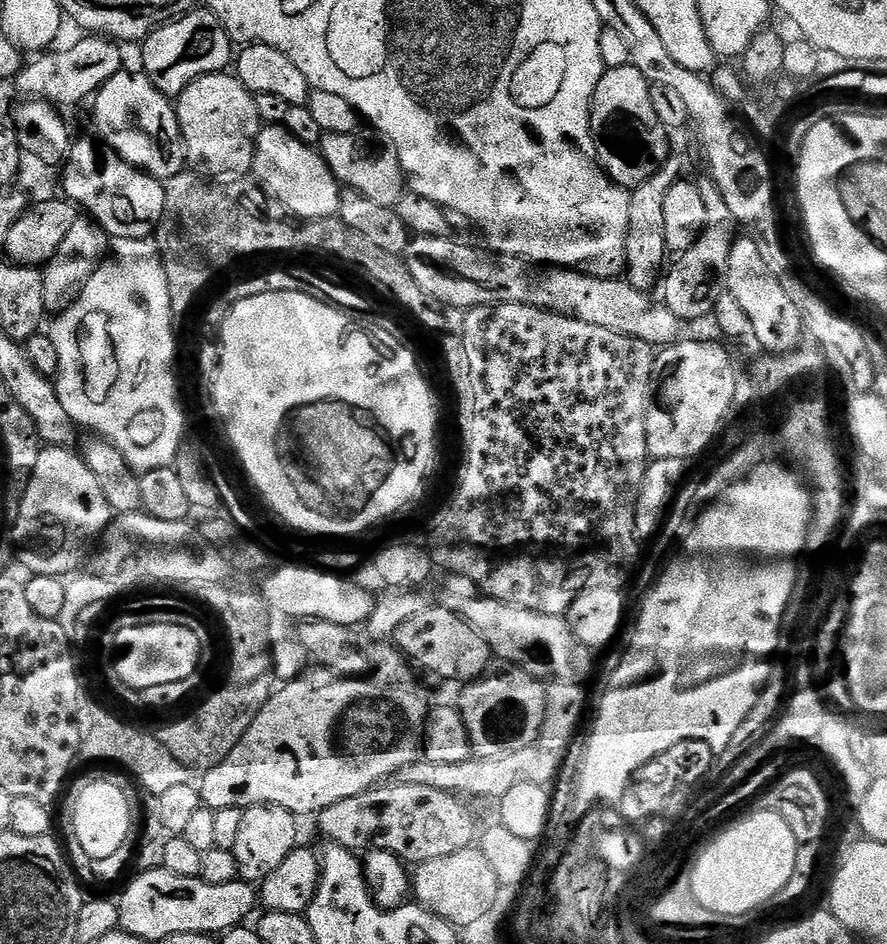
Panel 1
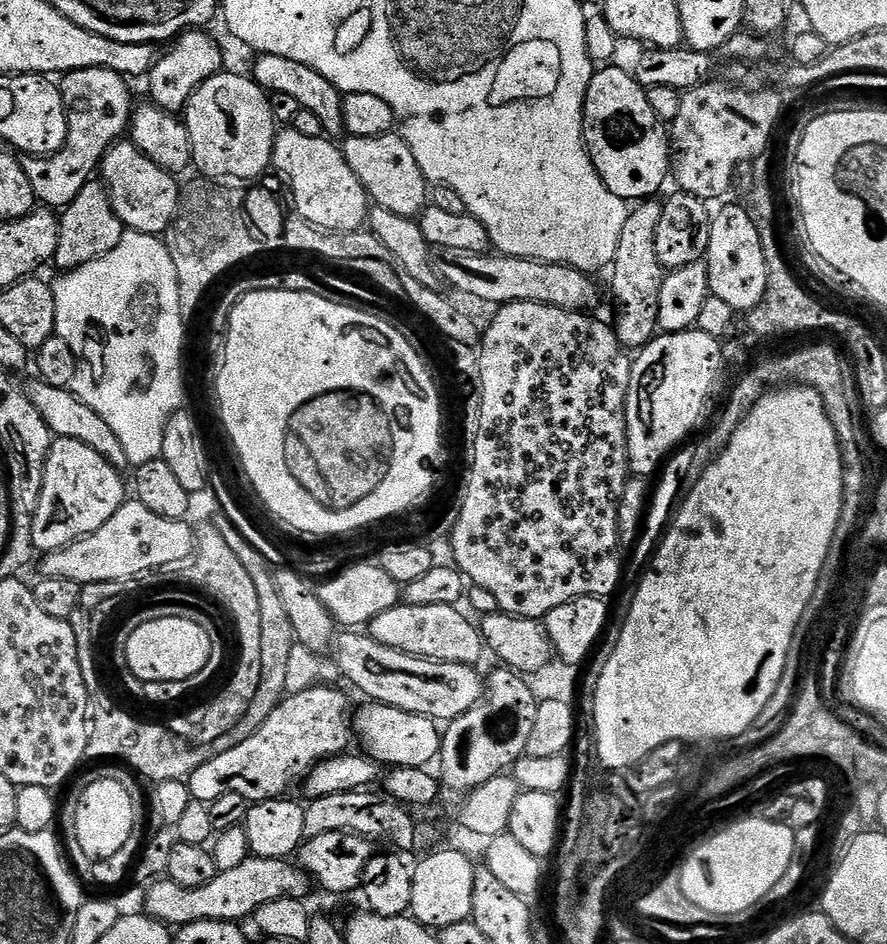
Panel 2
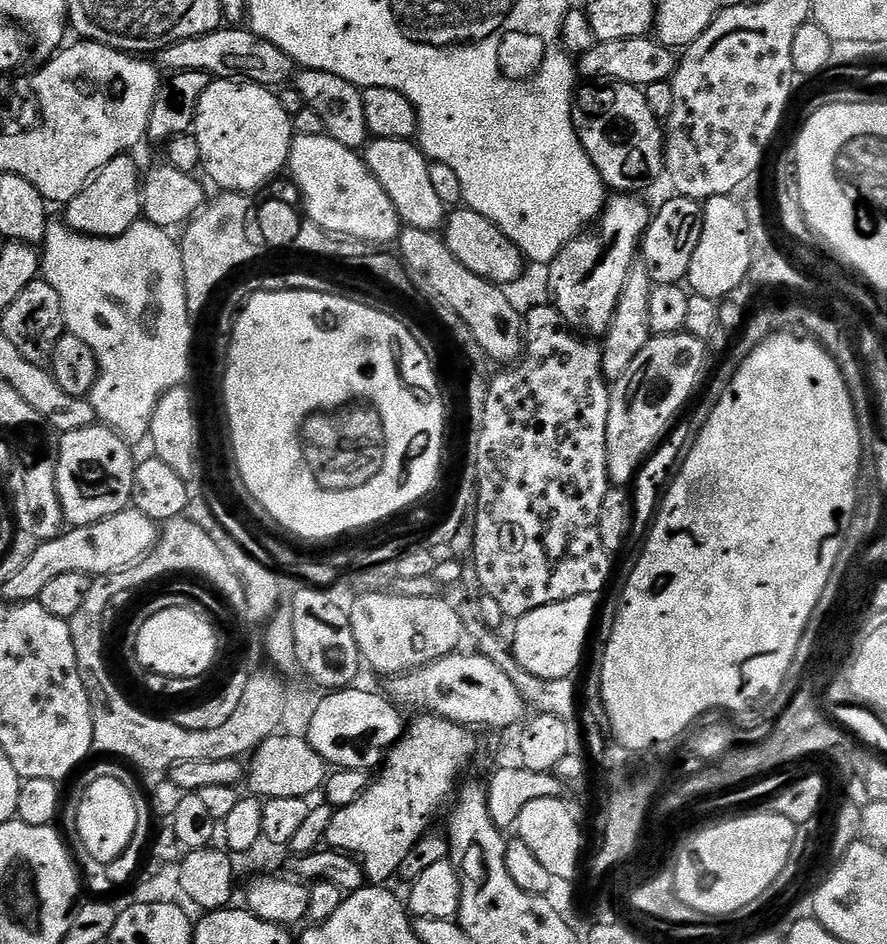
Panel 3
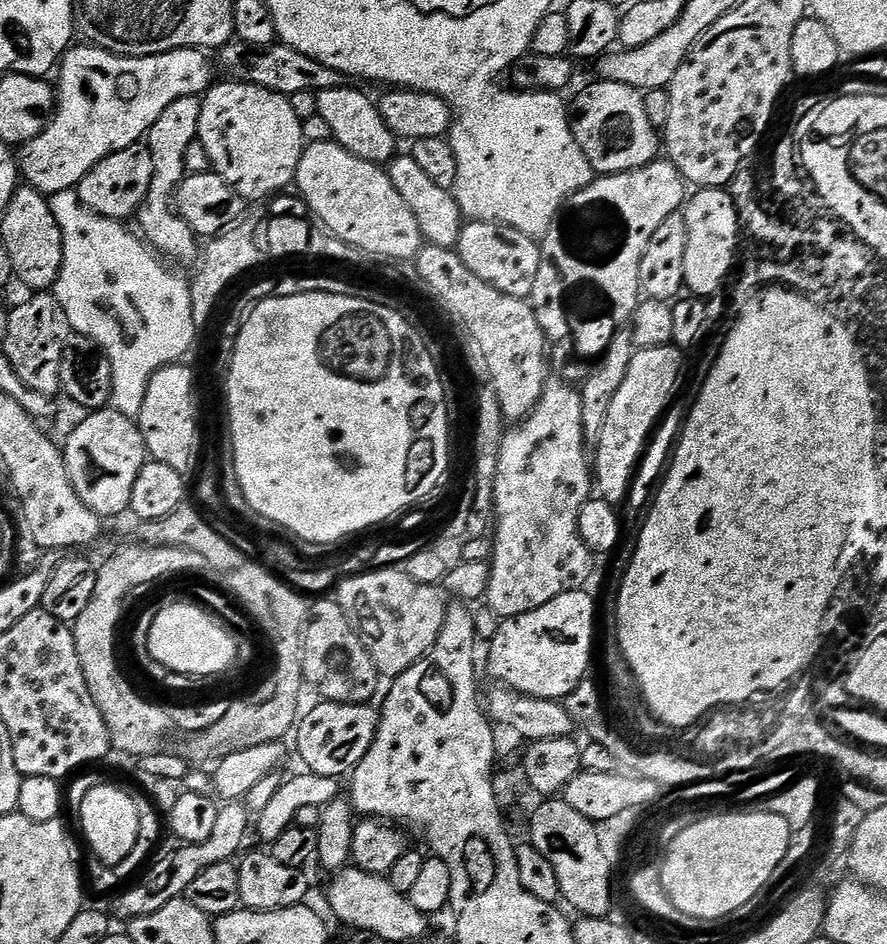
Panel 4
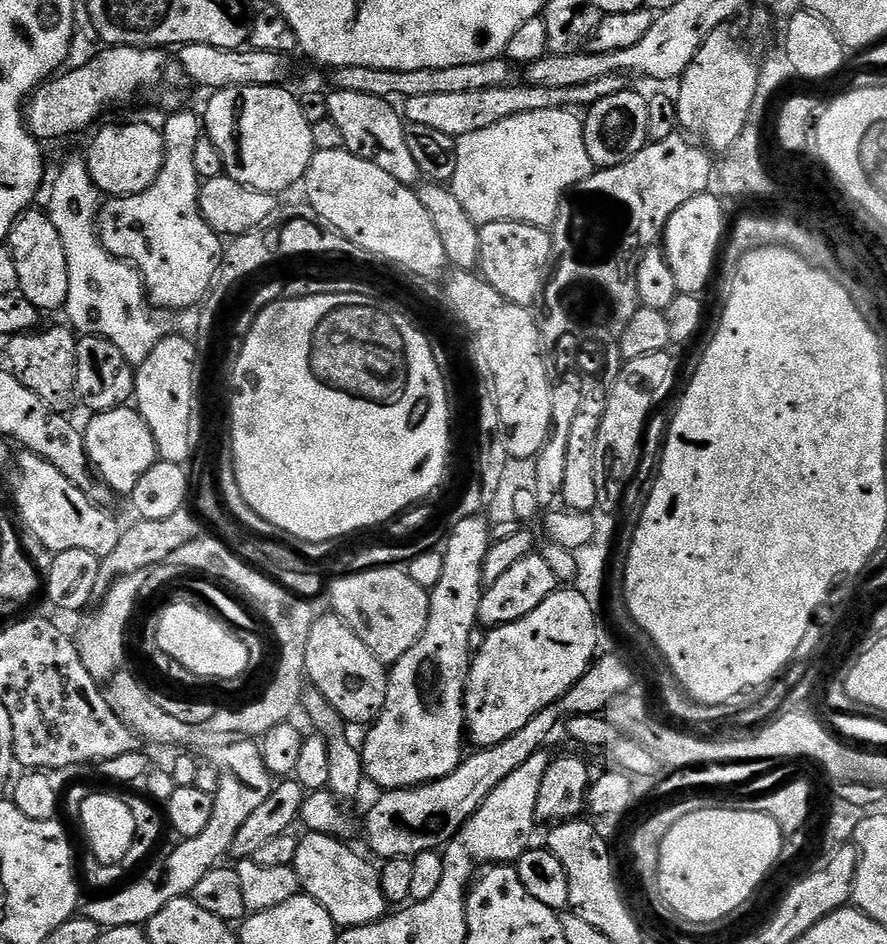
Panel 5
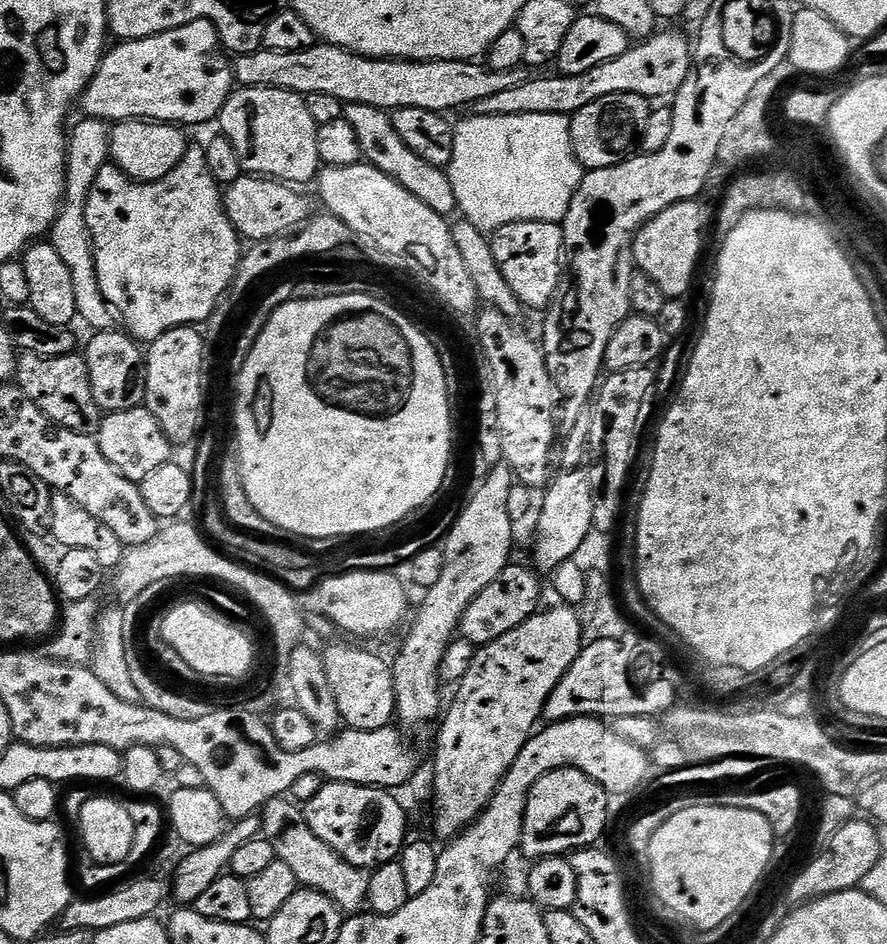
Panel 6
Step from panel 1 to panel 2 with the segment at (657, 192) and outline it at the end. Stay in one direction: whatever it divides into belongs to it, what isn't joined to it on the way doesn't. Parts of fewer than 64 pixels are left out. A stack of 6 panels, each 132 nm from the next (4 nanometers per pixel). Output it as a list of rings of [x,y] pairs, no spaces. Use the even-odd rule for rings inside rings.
[[[649,198],[629,211],[626,226],[622,226],[622,235],[618,237],[618,250],[610,265],[612,296],[616,299],[616,337],[629,350],[645,348],[658,335],[658,298],[662,294],[666,273],[658,262],[654,234],[658,234],[658,221],[662,219],[663,209],[659,199]]]

